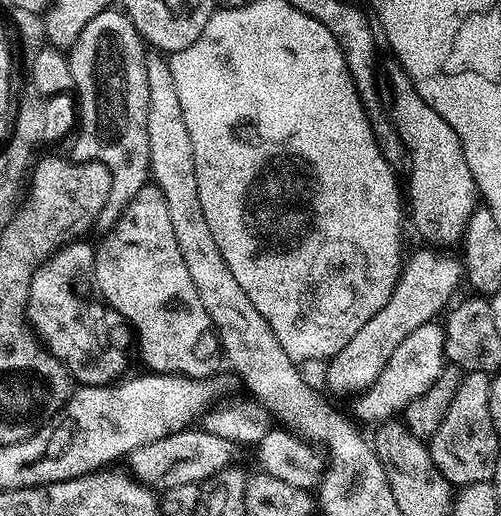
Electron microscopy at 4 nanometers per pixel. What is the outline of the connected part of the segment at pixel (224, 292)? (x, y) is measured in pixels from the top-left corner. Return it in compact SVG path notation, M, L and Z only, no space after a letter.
M151 56L147 60L147 81L149 82L149 110L147 111L147 133L149 134L149 158L151 159L150 179L159 185L161 194L165 194L165 206L169 206L169 218L173 222L173 235L177 238L177 246L181 249L181 258L185 258L185 266L189 266L189 278L193 278L193 286L197 286L197 298L201 298L201 306L205 306L205 314L209 314L211 326L219 338L222 359L231 363L231 368L243 379L243 384L252 392L254 399L260 404L271 404L271 408L279 408L279 416L283 412L295 412L295 428L303 428L299 420L303 420L303 412L327 412L332 401L326 395L318 396L303 381L298 372L296 361L285 354L281 342L273 334L269 322L249 302L249 294L241 290L237 278L233 278L233 270L225 262L219 248L207 245L209 222L205 222L205 210L201 210L201 194L197 194L197 170L193 158L193 142L189 138L189 129L185 126L185 113L181 111L181 98L177 98L177 88L173 83L170 63L161 56Z

